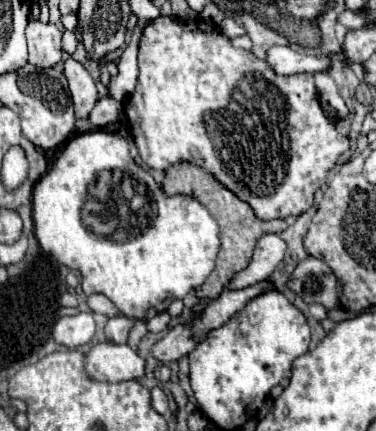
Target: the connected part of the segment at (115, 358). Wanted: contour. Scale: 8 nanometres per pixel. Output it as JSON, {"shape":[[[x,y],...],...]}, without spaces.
{"shape":[[[98,342],[84,356],[84,372],[96,382],[122,382],[144,374],[144,360],[128,344]]]}

